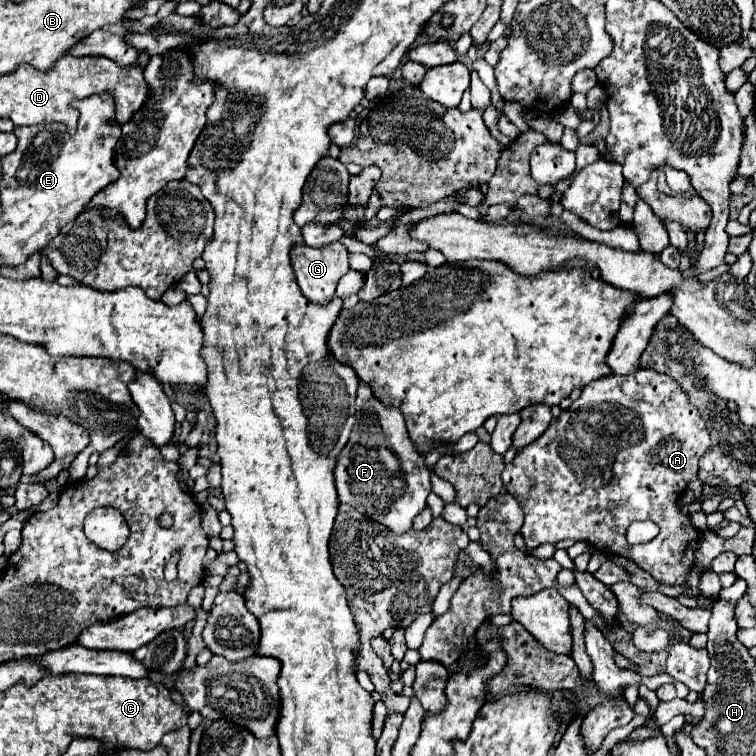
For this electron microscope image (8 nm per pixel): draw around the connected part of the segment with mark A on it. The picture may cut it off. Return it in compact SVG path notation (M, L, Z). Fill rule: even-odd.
M641 367L631 375L609 375L589 383L589 387L581 391L581 397L553 419L539 439L521 449L515 459L505 465L501 479L525 511L521 533L529 549L563 539L581 539L603 553L629 555L641 569L649 571L659 585L683 585L695 563L701 531L691 523L691 513L679 505L679 497L689 481L697 479L699 459L709 447L707 423L681 387L669 375ZM639 519L651 519L661 531L645 545L629 545L625 531Z

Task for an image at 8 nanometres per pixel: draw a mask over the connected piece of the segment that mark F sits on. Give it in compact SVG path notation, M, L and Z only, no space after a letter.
M363 381L359 383L359 389L357 389L355 417L357 417L357 423L353 427L351 439L339 453L337 465L335 465L335 487L339 493L339 501L349 503L353 509L365 513L373 521L379 521L393 533L403 535L413 529L413 519L427 507L425 499L431 493L431 481L429 481L429 469L425 465L425 459L421 453L409 451L409 447L395 447L395 443L399 441L409 441L413 445L413 441L409 439L401 409L395 405L381 403L381 399L375 397L373 389Z

